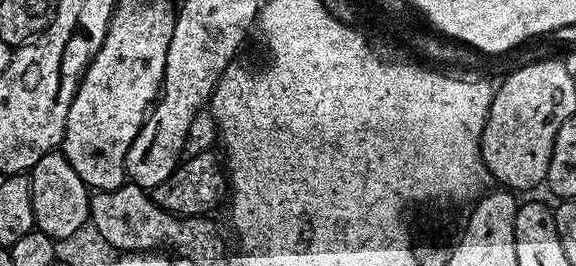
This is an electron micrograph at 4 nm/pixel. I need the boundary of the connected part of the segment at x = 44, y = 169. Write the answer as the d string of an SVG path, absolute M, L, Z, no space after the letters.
M61 151L44 154L44 158L36 162L36 166L30 169L28 175L32 186L32 210L37 231L51 236L55 242L61 242L76 234L80 226L88 223L91 189L86 187L80 174L72 170L68 158L63 156Z

